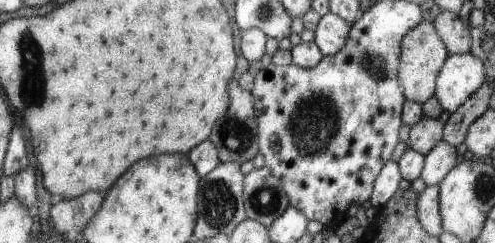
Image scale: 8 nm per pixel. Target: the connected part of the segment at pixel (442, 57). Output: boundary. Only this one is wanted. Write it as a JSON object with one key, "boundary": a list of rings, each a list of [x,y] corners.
{"boundary":[[[423,20],[409,30],[401,43],[398,76],[407,100],[423,105],[430,97],[434,96],[439,71],[442,71],[449,56],[446,44],[443,43],[442,36],[438,34],[438,31],[435,31],[433,22]]]}

